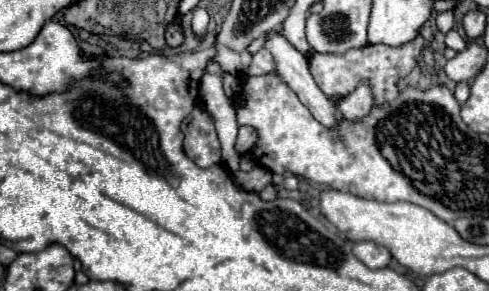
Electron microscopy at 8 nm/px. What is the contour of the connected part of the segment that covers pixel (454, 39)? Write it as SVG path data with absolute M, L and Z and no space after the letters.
M450 30L448 34L446 34L446 46L448 48L452 48L452 50L464 50L464 46L466 46L466 40L456 32L456 30Z

